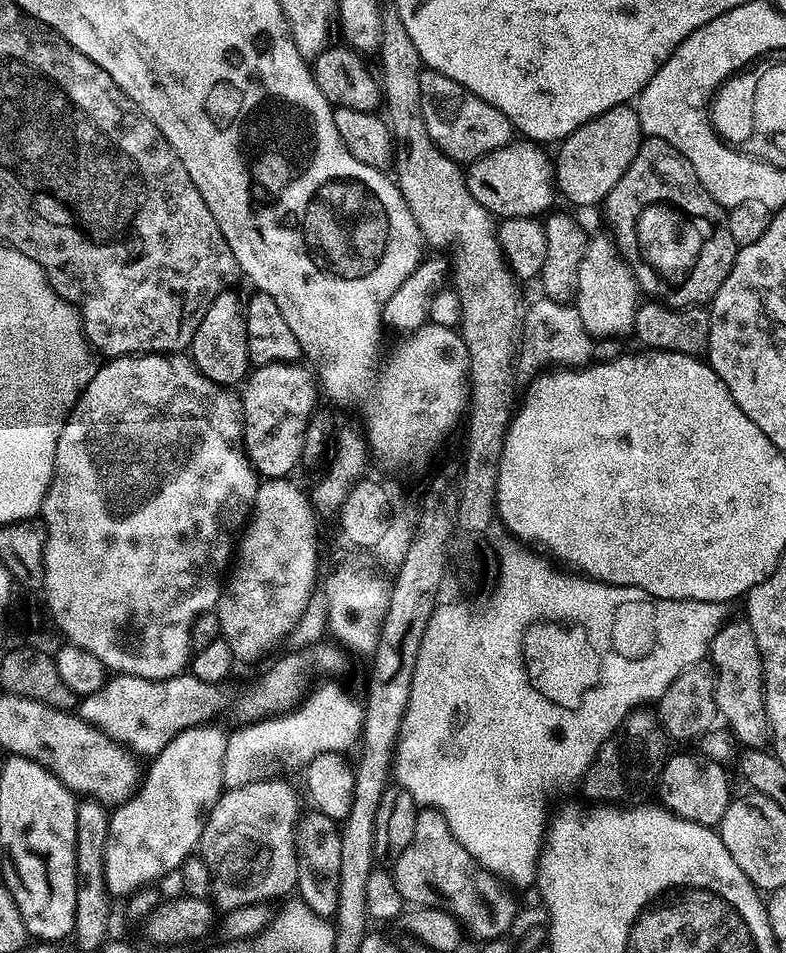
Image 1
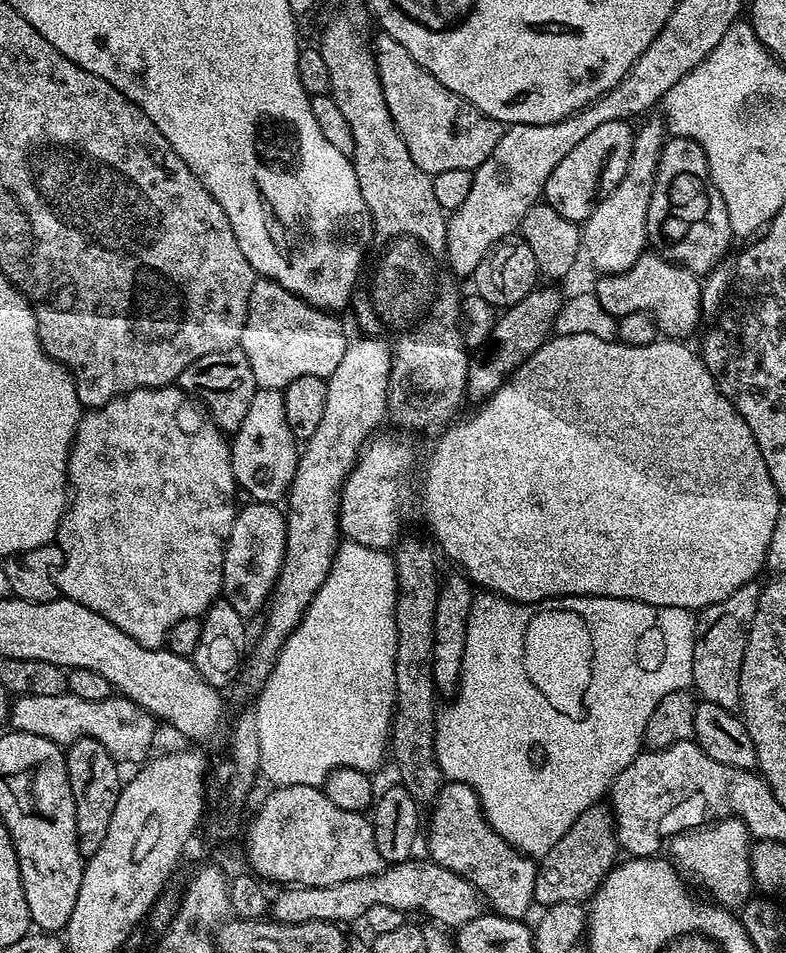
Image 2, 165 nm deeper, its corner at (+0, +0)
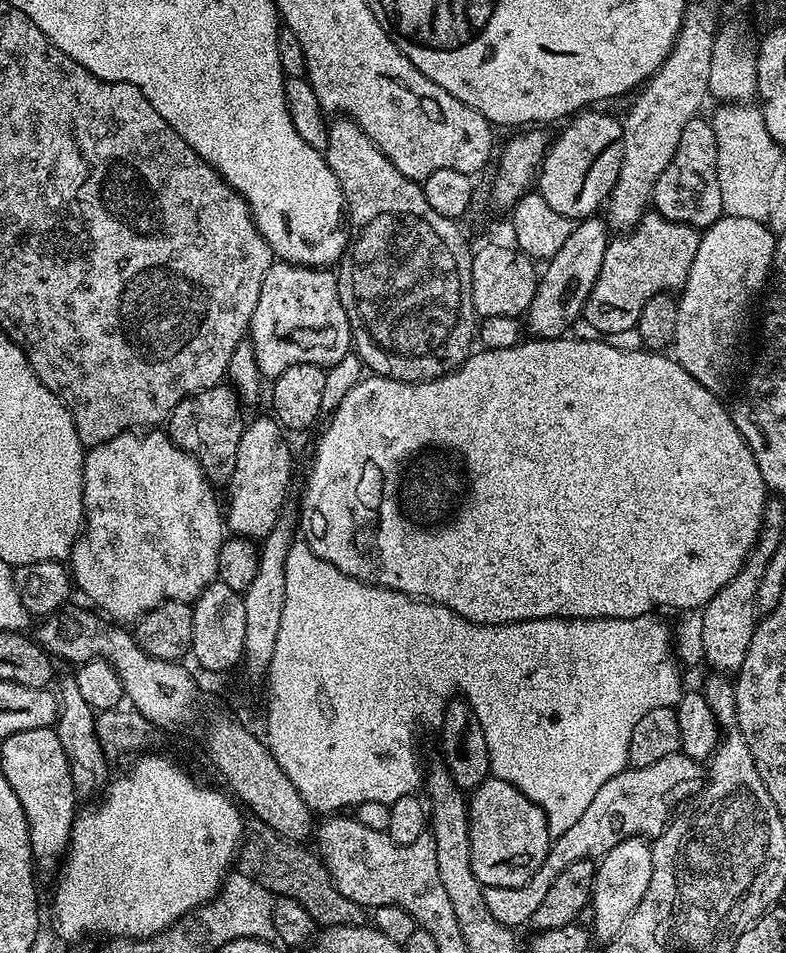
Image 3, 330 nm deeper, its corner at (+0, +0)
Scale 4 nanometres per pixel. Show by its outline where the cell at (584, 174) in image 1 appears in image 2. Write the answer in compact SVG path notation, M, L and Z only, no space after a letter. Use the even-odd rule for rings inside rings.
M618 120L605 122L593 130L588 137L582 138L558 166L554 166L554 174L546 178L546 186L542 197L543 203L549 204L562 218L570 218L577 222L583 222L594 214L598 202L606 198L622 182L622 174L626 174L626 166L630 166L630 154L632 153L632 138L634 128L629 121Z

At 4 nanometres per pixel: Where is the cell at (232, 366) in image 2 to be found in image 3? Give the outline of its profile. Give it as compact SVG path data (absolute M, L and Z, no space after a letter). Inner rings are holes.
M221 382L178 402L166 421L166 431L170 439L200 463L206 478L214 486L232 483L238 458L238 442L242 442L246 427L246 419L240 413L240 404L242 405L242 400L235 387Z

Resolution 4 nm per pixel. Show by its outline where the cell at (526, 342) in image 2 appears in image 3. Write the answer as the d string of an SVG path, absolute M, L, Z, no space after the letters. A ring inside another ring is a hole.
M599 215L585 216L573 223L570 238L558 249L552 259L543 265L536 282L536 293L526 313L526 332L538 340L559 340L569 331L572 323L582 316L584 303L598 282L602 258L610 239L610 229Z

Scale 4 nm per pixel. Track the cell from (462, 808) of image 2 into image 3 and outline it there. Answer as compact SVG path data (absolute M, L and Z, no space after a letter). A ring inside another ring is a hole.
M494 775L471 789L467 797L470 826L470 866L485 888L522 886L542 866L548 853L550 833L546 814L522 790Z

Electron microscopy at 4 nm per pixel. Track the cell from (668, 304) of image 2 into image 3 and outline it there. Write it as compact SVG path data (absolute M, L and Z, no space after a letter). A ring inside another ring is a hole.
M655 210L645 212L631 232L609 239L598 282L594 282L594 290L584 303L582 316L602 333L635 328L642 306L654 294L683 289L690 266L694 266L699 241L700 232L690 225L674 222Z

